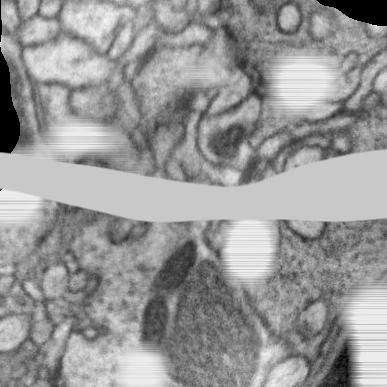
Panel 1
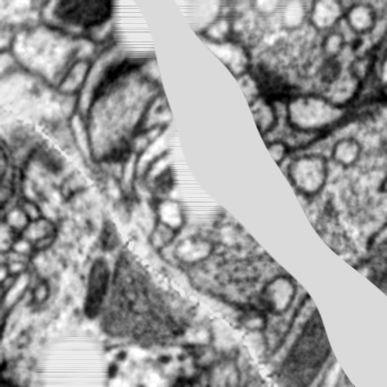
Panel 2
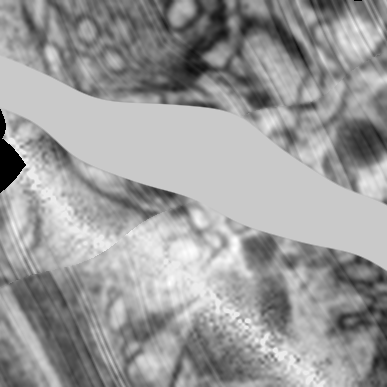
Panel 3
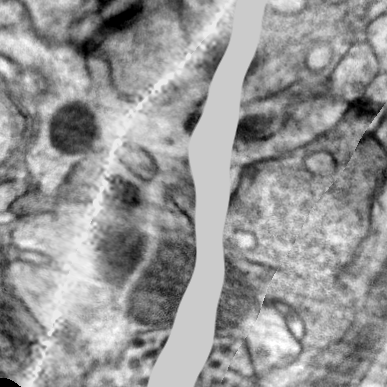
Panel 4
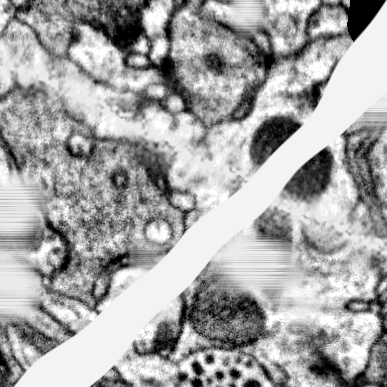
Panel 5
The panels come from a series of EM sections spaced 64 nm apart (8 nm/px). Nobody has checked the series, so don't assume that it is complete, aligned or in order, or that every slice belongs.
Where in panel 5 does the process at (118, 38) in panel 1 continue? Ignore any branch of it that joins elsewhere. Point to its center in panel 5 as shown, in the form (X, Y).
(260, 38)

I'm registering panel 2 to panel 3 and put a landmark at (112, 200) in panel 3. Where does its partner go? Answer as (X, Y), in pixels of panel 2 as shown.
(303, 148)

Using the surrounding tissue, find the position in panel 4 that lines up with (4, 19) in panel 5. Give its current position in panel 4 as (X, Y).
(376, 41)

